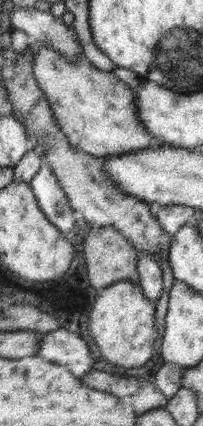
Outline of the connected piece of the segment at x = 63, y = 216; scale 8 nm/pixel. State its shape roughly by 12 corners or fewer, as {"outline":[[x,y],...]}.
{"outline":[[42,161],[28,183],[41,212],[67,234],[77,214]]}

